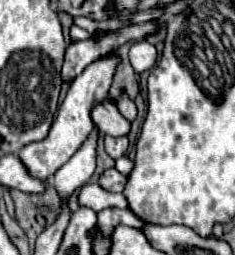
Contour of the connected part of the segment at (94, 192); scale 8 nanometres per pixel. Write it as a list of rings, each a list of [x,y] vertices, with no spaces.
[[[86,183],[78,193],[78,205],[80,207],[92,207],[94,211],[102,211],[102,209],[108,209],[108,207],[126,209],[128,201],[122,193],[104,191],[98,183]]]

